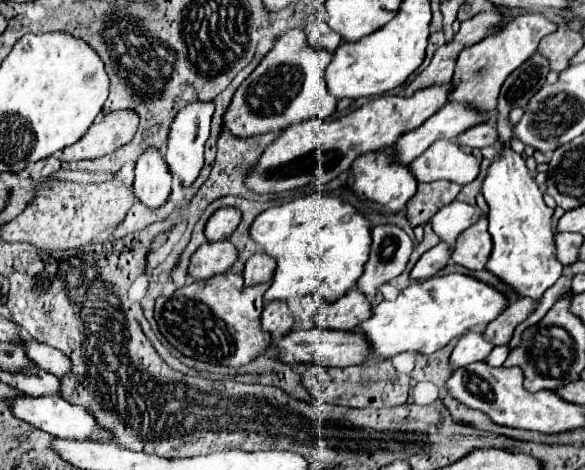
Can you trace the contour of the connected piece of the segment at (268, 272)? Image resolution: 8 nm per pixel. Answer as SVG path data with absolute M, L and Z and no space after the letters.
M255 253L247 263L243 271L245 287L257 285L257 283L269 283L275 271L275 259L271 259L265 253Z

